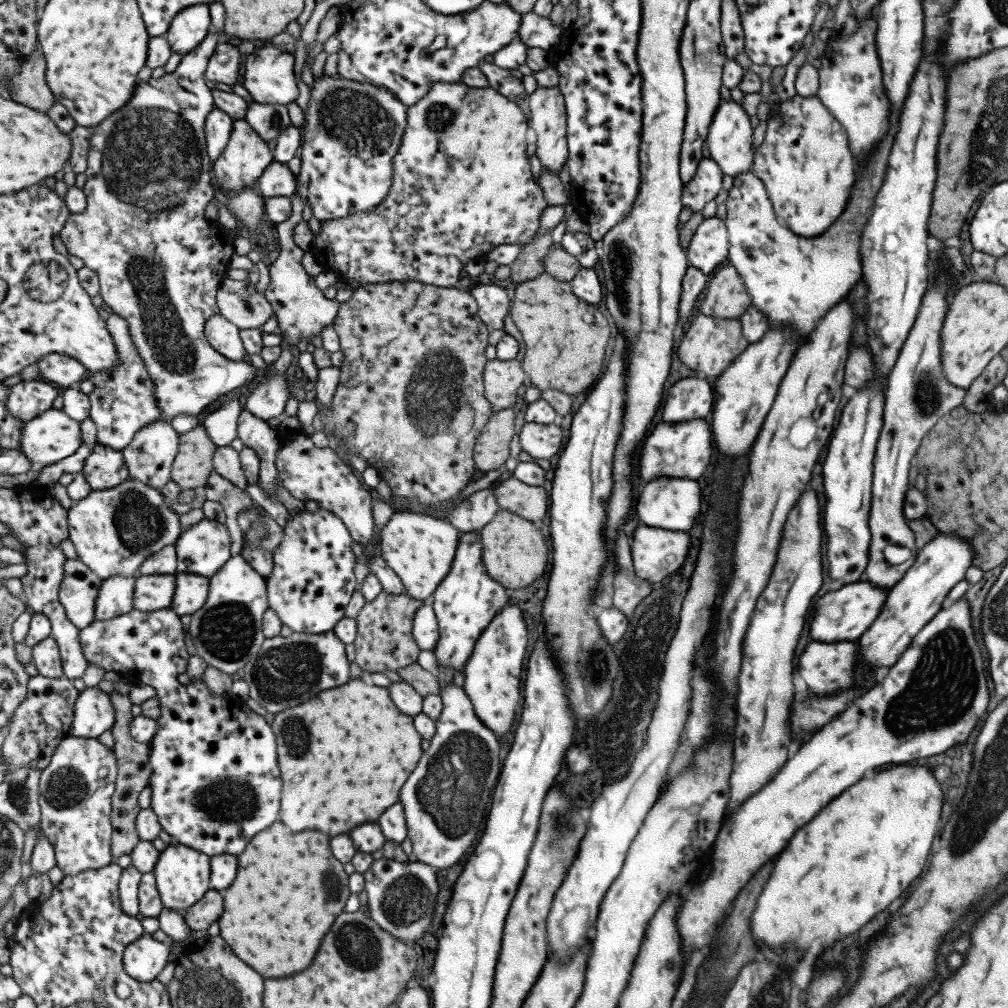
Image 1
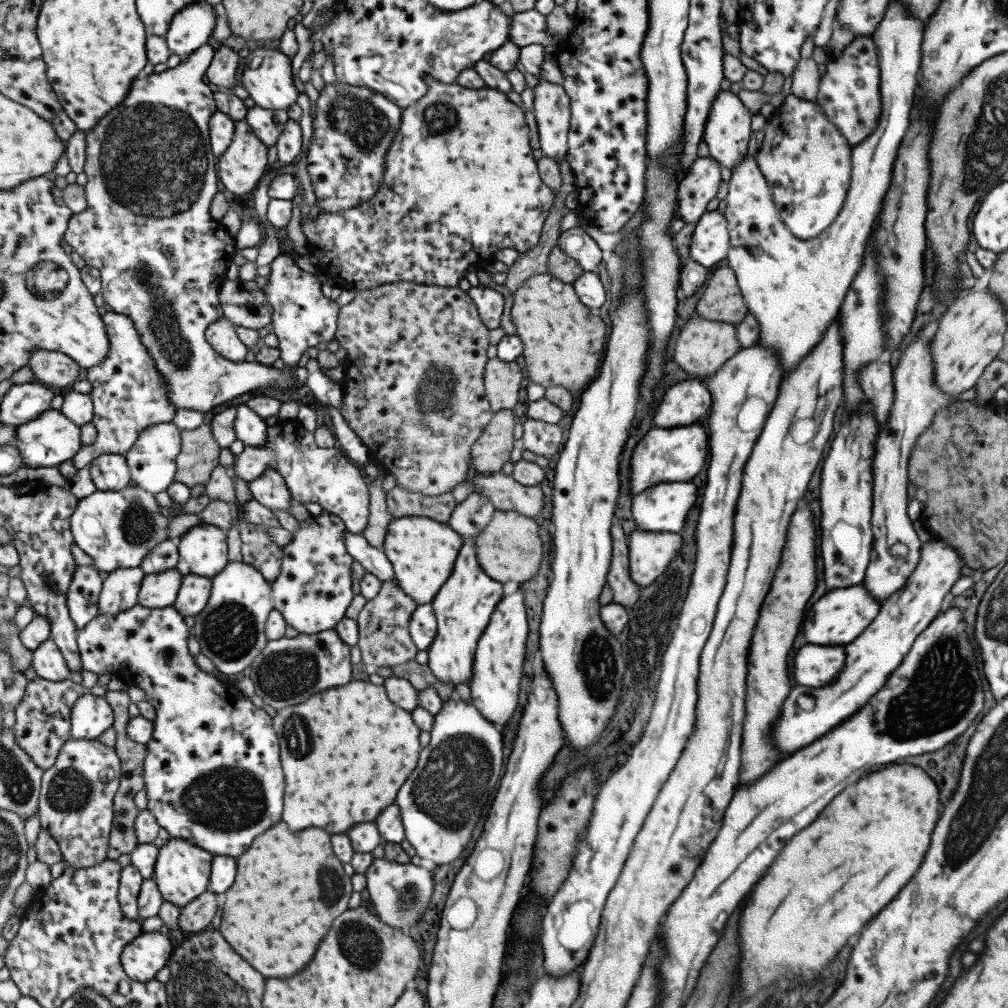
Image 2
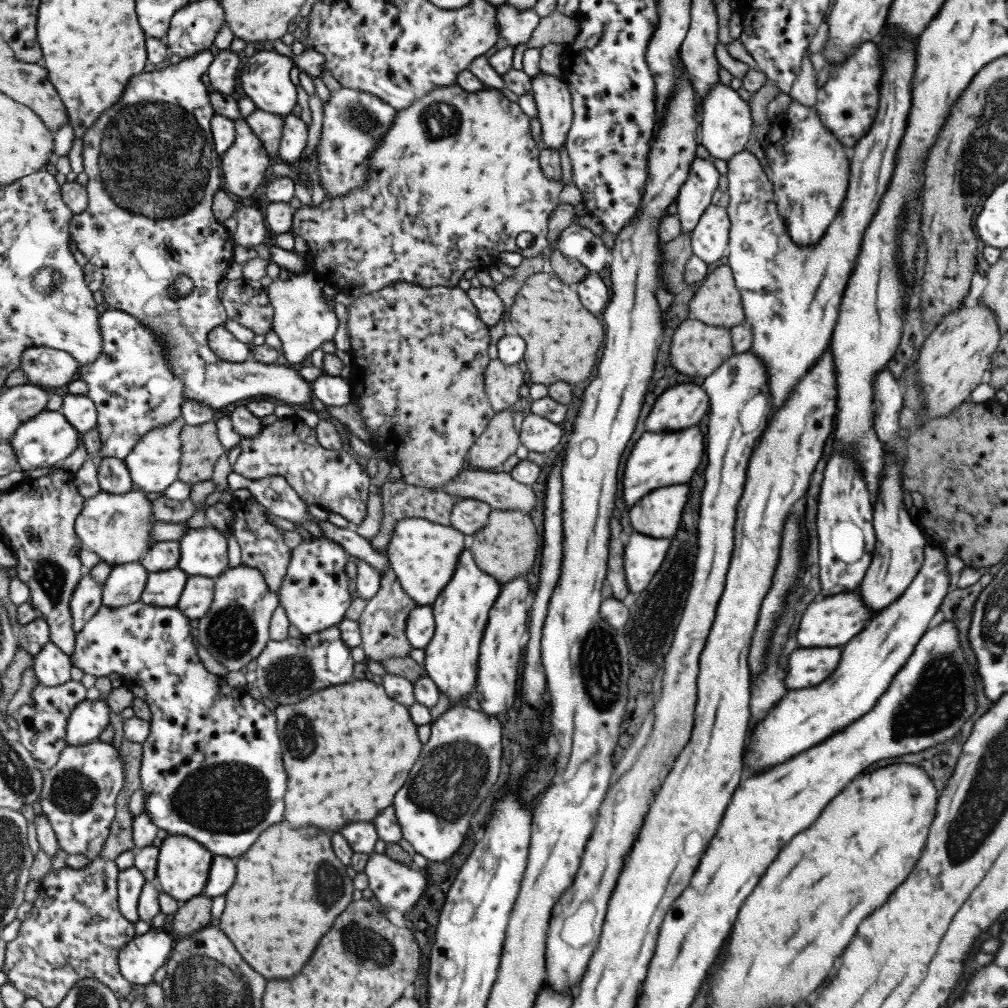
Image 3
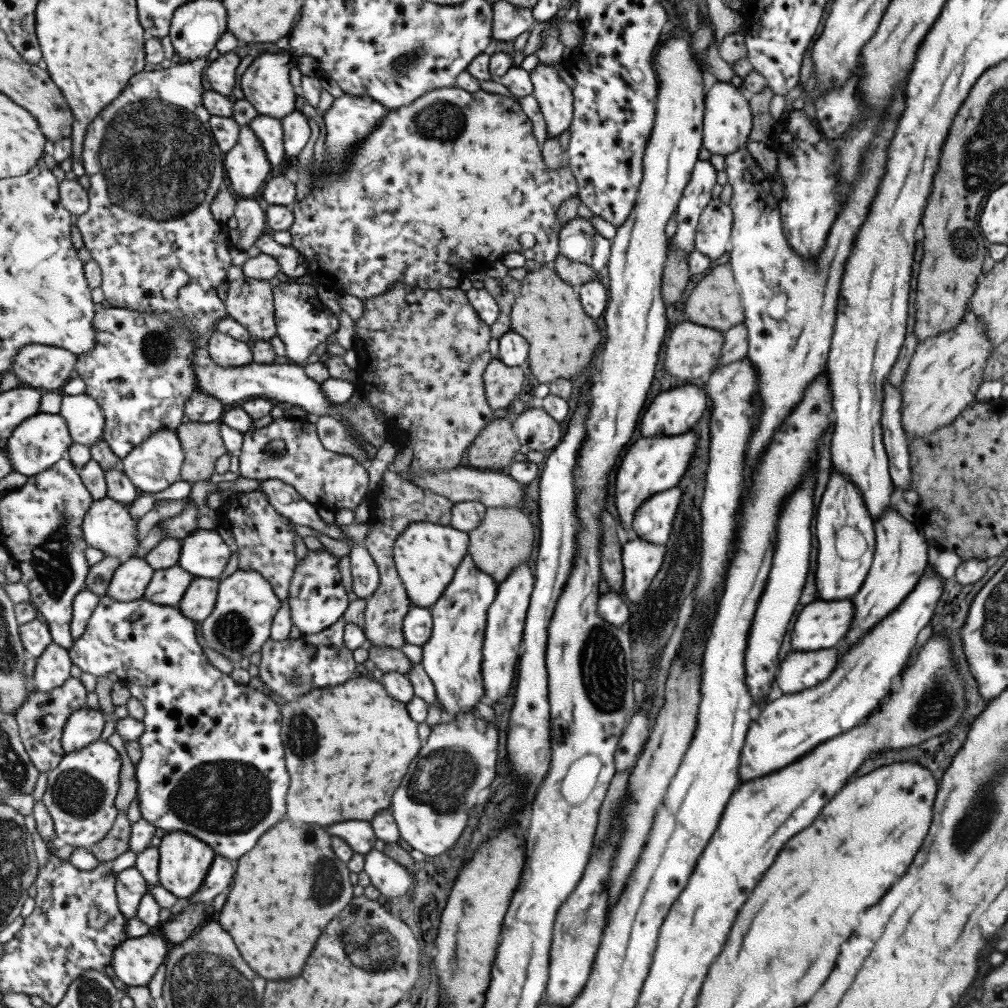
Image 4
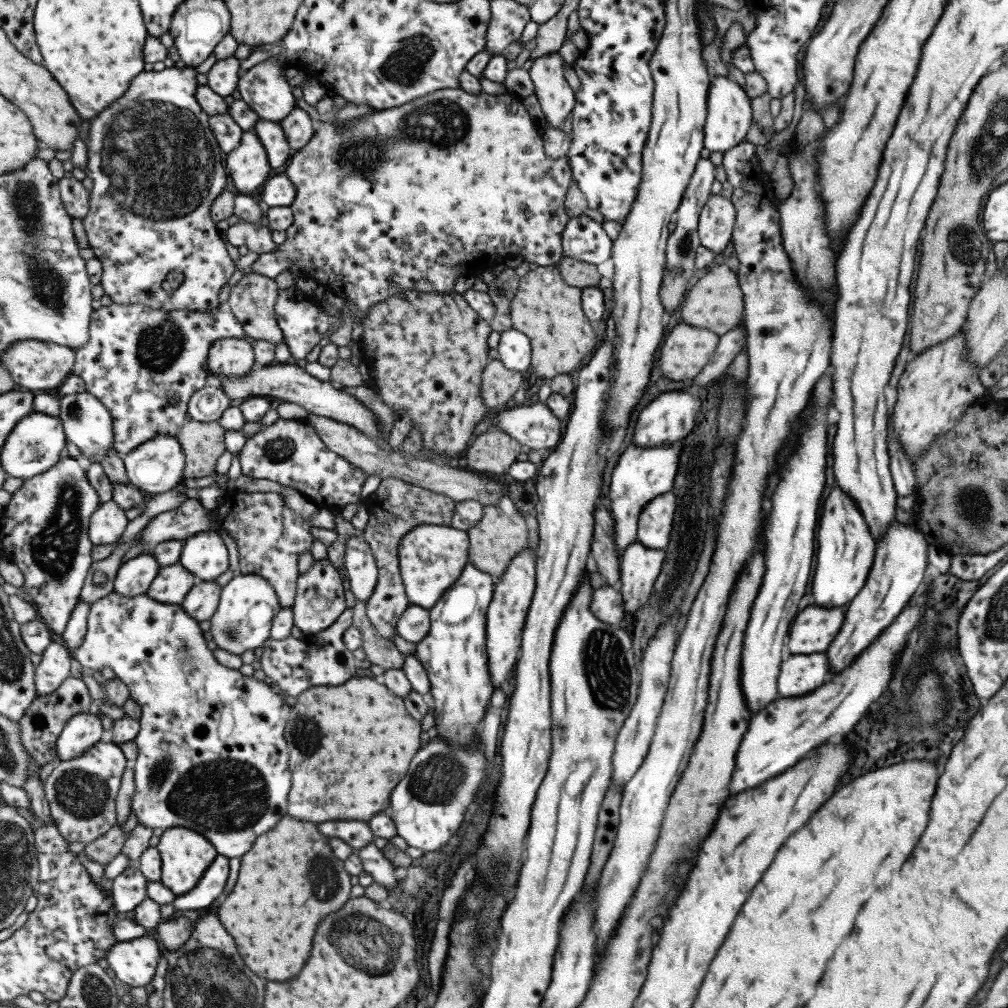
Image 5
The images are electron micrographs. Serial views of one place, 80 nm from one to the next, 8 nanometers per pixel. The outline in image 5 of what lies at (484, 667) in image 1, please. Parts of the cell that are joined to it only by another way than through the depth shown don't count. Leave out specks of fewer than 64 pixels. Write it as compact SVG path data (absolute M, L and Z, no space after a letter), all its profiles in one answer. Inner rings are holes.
M528 546L513 557L505 572L495 581L492 599L486 610L485 621L485 651L487 652L487 670L490 685L496 688L508 688L520 650L521 635L535 589L534 555Z

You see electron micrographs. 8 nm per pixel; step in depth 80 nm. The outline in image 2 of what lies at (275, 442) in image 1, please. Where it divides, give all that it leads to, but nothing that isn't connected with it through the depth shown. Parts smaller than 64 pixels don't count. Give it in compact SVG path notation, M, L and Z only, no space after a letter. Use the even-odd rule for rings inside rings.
M243 403L238 406L238 415L235 421L236 435L245 446L266 446L269 427L265 419L249 405ZM269 467L259 479L249 483L253 499L271 512L282 510L290 514L291 498L295 499L284 476L273 467Z

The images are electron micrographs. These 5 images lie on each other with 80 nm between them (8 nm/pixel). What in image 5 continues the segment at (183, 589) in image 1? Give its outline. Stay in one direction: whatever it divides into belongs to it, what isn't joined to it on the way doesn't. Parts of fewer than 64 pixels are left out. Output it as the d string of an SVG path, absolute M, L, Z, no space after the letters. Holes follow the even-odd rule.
M198 581L181 605L195 620L210 621L218 610L221 598L222 588L219 584L214 581Z

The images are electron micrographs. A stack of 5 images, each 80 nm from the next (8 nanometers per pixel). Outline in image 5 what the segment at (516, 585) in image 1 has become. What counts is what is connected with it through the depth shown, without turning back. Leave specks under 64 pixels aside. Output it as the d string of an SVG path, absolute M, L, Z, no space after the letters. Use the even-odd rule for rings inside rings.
M483 507L482 518L466 531L468 537L468 560L480 572L491 576L495 581L505 572L509 561L519 555L527 544L527 526L519 512L505 514L498 507Z

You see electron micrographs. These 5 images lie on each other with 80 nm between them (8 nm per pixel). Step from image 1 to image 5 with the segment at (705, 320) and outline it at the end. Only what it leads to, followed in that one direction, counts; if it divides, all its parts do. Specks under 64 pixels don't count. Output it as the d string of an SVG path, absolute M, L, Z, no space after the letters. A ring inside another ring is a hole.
M677 323L659 348L659 368L669 380L692 380L713 354L718 336L706 328Z

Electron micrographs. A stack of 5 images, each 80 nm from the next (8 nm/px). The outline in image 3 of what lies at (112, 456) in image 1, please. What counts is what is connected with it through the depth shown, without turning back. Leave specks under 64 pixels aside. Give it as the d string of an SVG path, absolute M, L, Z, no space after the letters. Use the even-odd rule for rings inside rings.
M101 457L98 460L99 482L105 492L114 495L131 493L136 484L133 482L126 459Z

